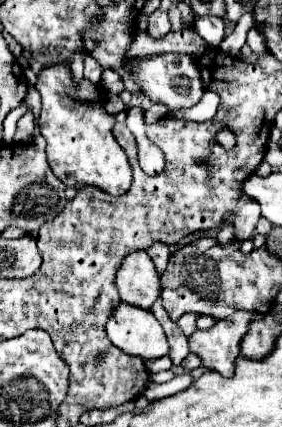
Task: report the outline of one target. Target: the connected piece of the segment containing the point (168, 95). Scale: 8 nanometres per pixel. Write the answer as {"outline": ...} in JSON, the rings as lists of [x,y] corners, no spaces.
{"outline":[[[163,53],[151,59],[135,61],[131,65],[131,81],[139,87],[139,93],[147,95],[153,103],[165,105],[169,111],[193,107],[203,93],[203,87],[199,81],[199,69],[195,69],[193,59],[183,53]]]}

